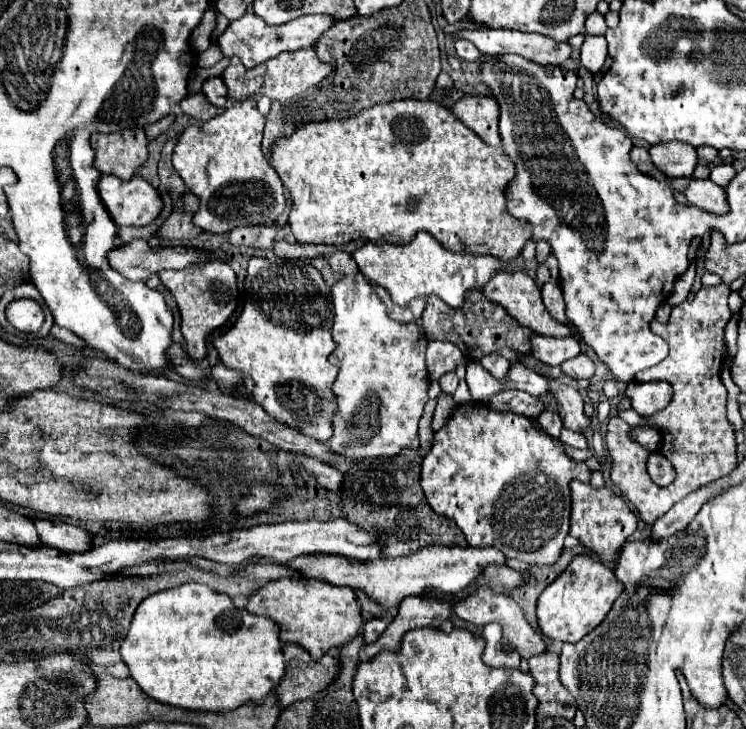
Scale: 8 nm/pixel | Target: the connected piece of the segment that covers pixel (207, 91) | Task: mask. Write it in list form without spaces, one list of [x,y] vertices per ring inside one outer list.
[[[210,77],[210,79],[206,79],[204,87],[202,87],[202,93],[220,111],[226,107],[226,85],[224,85],[222,77]]]

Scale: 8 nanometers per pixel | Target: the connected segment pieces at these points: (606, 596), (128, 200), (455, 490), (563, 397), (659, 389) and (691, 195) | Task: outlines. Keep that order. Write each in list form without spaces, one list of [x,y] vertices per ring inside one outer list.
[[[578,555],[572,559],[566,571],[554,583],[550,583],[538,597],[536,619],[540,631],[550,639],[576,643],[604,621],[612,603],[620,595],[622,595],[622,583],[614,577],[614,571],[610,567],[588,555]]]
[[[100,175],[96,189],[100,201],[118,227],[148,225],[158,217],[162,209],[160,193],[140,175],[134,175],[128,181],[122,181],[120,177]]]
[[[470,401],[470,403],[460,403],[460,407],[456,407],[450,415],[450,419],[446,421],[446,425],[434,433],[434,441],[432,441],[432,449],[426,453],[426,457],[422,459],[422,469],[420,469],[420,485],[422,491],[430,503],[430,507],[434,509],[434,513],[454,519],[456,525],[462,529],[462,533],[466,535],[466,541],[470,547],[496,547],[504,553],[506,559],[516,559],[516,561],[524,561],[528,565],[552,565],[558,561],[560,553],[562,553],[562,541],[568,535],[570,529],[570,481],[572,479],[580,479],[584,483],[590,483],[590,467],[584,461],[574,461],[566,455],[564,447],[550,437],[548,433],[540,431],[534,427],[534,421],[530,417],[524,415],[516,415],[512,411],[494,411],[484,403],[478,401]]]
[[[546,377],[546,379],[548,379],[550,393],[558,401],[558,413],[560,413],[560,417],[564,421],[564,427],[572,429],[572,431],[578,431],[578,433],[586,431],[586,427],[590,427],[590,419],[582,411],[584,401],[580,399],[580,393],[574,387],[558,383],[552,377]]]
[[[632,381],[626,387],[626,397],[630,397],[634,411],[638,411],[640,415],[650,415],[668,405],[672,397],[672,387],[664,381],[654,381],[654,383]]]
[[[692,179],[690,185],[684,189],[684,195],[690,205],[696,205],[710,213],[726,213],[726,195],[724,189],[714,185],[710,179]]]

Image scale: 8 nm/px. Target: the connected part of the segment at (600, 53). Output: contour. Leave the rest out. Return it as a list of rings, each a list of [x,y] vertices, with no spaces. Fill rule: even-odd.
[[[584,33],[584,35],[586,37],[584,37],[584,43],[580,47],[580,63],[590,73],[596,73],[596,71],[600,71],[600,67],[606,61],[608,45],[606,45],[606,39],[602,35],[590,35],[590,33]]]

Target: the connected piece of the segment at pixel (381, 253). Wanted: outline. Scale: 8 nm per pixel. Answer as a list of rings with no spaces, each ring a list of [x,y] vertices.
[[[418,233],[408,245],[390,245],[386,241],[368,241],[352,253],[360,273],[374,285],[384,287],[396,305],[408,305],[416,297],[438,295],[450,307],[462,307],[466,293],[480,289],[494,273],[500,271],[500,261],[494,257],[474,257],[470,253],[452,253],[442,247],[430,233]]]

